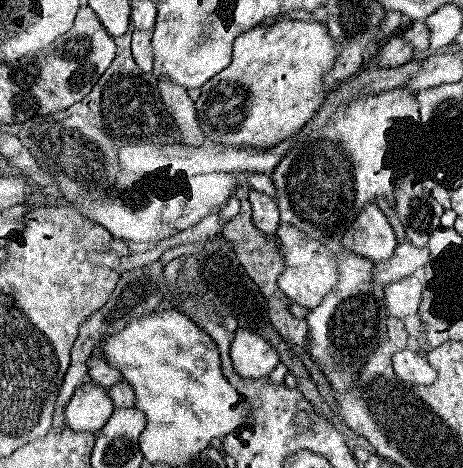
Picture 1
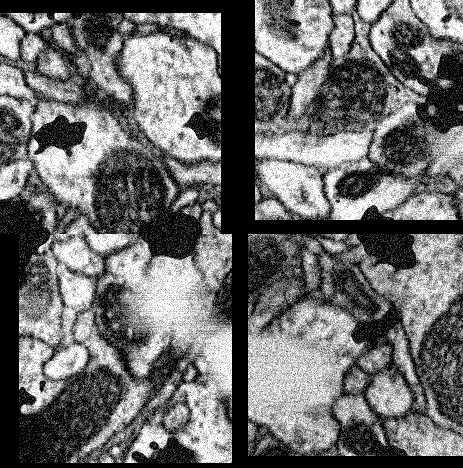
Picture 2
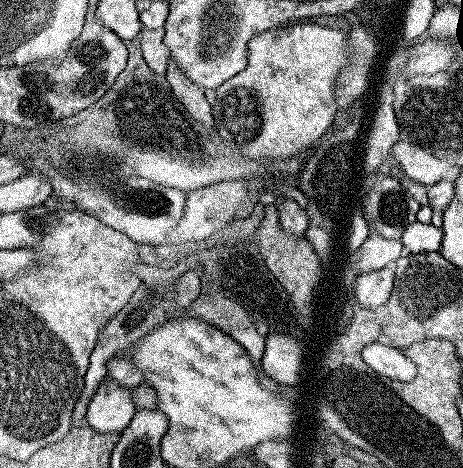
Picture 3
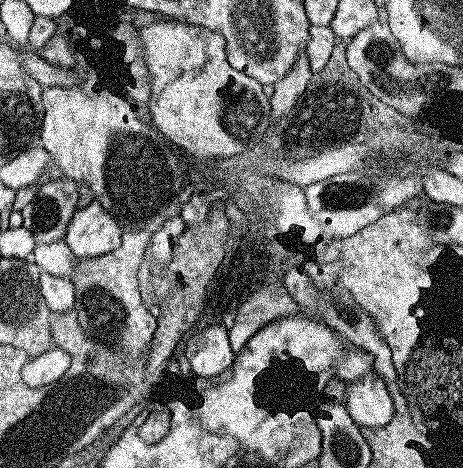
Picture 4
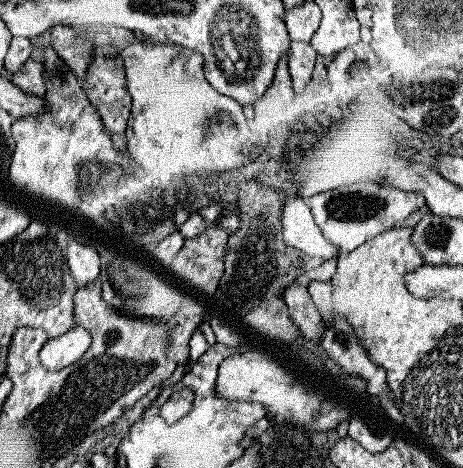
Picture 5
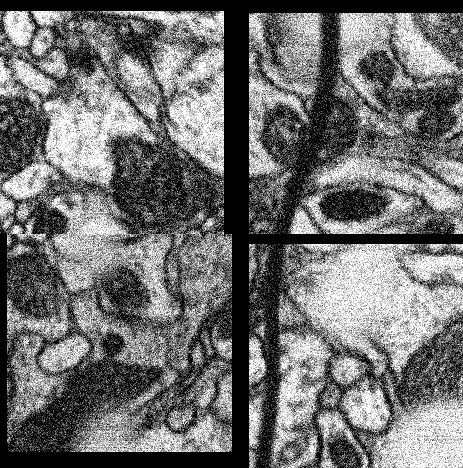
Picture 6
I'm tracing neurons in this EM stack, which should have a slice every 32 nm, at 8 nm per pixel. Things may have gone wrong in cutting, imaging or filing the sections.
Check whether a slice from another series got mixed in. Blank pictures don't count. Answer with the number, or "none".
none

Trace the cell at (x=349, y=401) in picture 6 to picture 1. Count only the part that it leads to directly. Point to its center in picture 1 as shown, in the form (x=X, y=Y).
(x=86, y=413)

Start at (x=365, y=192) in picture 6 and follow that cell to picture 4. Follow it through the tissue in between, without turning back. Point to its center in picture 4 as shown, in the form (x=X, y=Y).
(x=347, y=203)

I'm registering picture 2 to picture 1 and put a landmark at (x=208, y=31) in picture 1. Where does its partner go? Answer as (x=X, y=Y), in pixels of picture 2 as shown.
(x=277, y=17)

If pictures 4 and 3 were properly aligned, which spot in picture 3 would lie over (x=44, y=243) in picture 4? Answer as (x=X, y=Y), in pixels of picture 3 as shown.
(x=391, y=237)

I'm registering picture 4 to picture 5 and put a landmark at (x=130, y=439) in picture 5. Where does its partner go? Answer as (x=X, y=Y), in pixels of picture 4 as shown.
(x=110, y=457)

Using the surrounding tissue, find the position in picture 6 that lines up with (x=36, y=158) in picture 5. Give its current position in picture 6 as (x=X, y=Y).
(x=70, y=134)

